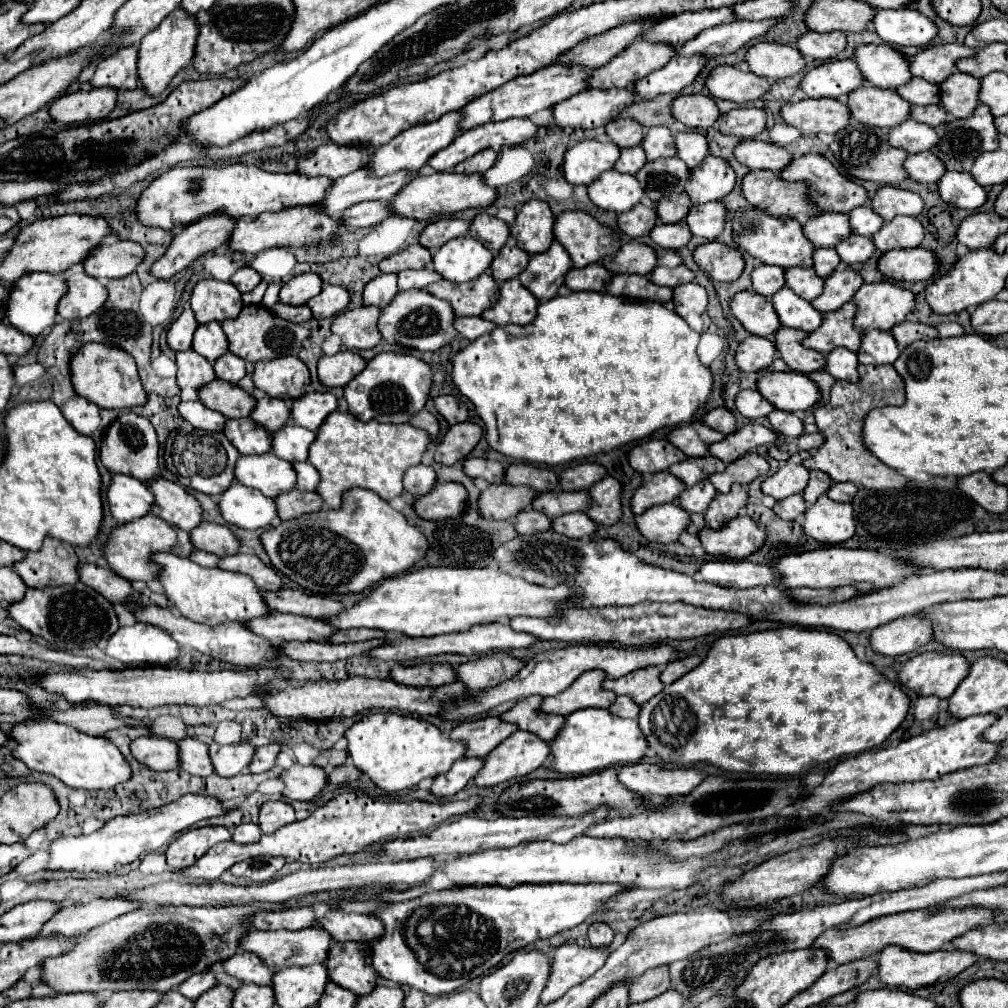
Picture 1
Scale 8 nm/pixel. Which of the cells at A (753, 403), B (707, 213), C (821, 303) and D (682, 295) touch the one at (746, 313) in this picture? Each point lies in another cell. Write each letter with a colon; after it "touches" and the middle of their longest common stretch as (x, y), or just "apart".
A: apart
B: apart
C: apart
D: apart

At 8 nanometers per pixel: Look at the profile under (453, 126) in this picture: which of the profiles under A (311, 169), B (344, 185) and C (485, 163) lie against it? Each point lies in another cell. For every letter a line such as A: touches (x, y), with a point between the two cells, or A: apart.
A: touches (370, 157)
B: touches (389, 173)
C: apart

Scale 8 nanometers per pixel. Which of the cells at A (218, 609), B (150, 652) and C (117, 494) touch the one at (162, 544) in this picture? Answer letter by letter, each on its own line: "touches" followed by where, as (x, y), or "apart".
A: touches (158, 564)
B: apart
C: touches (135, 519)

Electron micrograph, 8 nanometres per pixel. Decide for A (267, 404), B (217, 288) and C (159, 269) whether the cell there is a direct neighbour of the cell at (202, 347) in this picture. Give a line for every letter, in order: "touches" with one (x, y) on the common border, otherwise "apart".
A: apart
B: touches (211, 321)
C: apart

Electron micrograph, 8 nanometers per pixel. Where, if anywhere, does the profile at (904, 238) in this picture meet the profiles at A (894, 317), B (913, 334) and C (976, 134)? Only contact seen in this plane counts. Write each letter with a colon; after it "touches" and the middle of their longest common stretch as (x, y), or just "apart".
A: apart
B: apart
C: apart

